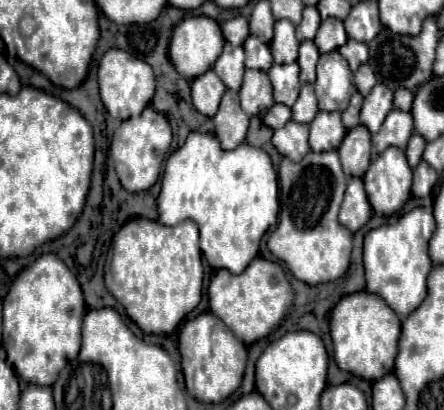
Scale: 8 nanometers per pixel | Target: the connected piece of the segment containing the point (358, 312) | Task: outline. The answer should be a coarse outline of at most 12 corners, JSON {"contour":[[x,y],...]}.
{"contour":[[370,292],[344,296],[330,336],[340,370],[394,370],[400,318]]}

